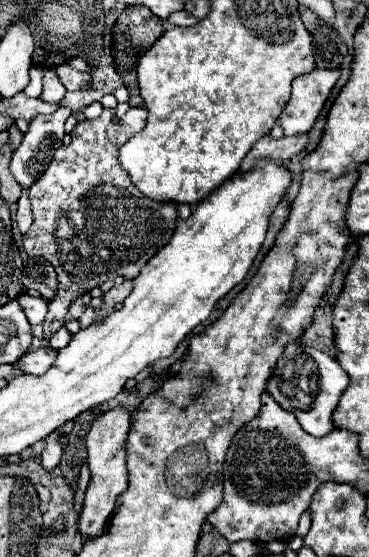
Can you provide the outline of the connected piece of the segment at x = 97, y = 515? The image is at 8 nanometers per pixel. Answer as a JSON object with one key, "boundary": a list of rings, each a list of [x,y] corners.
{"boundary":[[[121,406],[99,416],[89,430],[87,464],[91,470],[91,480],[89,480],[89,488],[85,494],[85,504],[83,504],[83,512],[81,512],[81,520],[79,520],[79,530],[81,530],[83,538],[99,536],[105,530],[105,524],[115,510],[117,496],[127,488],[127,468],[125,468],[127,432],[129,432],[129,412]]]}

